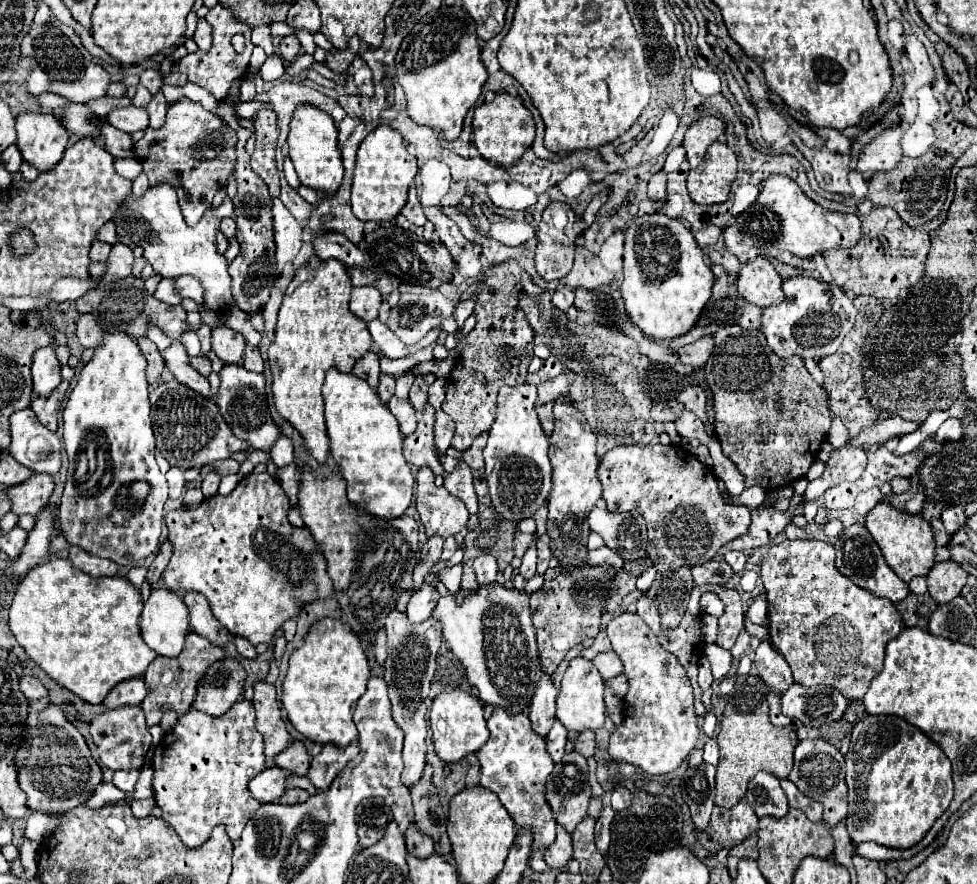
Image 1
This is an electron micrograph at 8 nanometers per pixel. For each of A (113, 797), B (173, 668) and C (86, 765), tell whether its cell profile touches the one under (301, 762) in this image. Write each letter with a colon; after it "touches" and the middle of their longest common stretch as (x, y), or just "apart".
A: apart
B: apart
C: apart

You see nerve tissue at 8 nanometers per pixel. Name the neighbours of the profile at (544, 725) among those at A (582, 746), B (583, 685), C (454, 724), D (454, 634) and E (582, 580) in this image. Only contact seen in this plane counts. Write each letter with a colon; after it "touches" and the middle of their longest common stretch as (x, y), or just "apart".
A: apart
B: touches (555, 704)
C: apart
D: touches (534, 688)
E: touches (546, 669)

